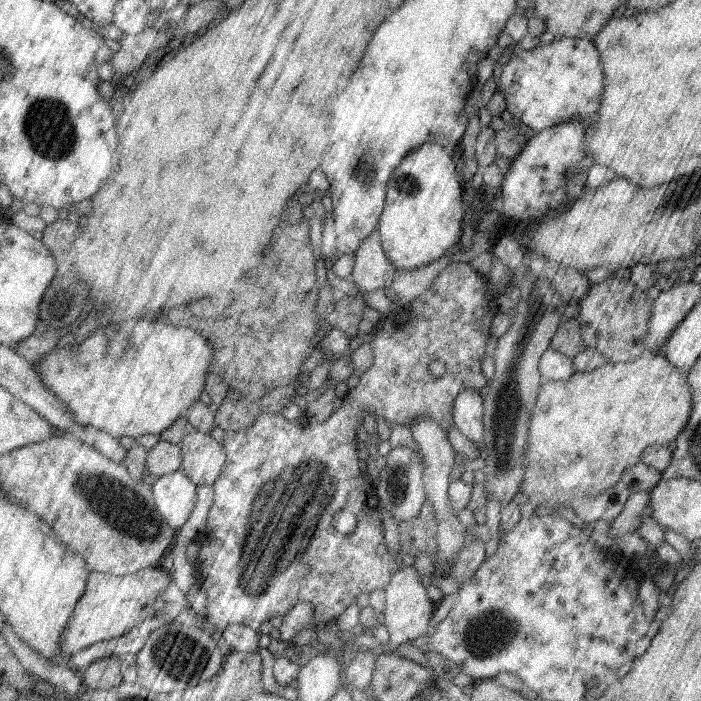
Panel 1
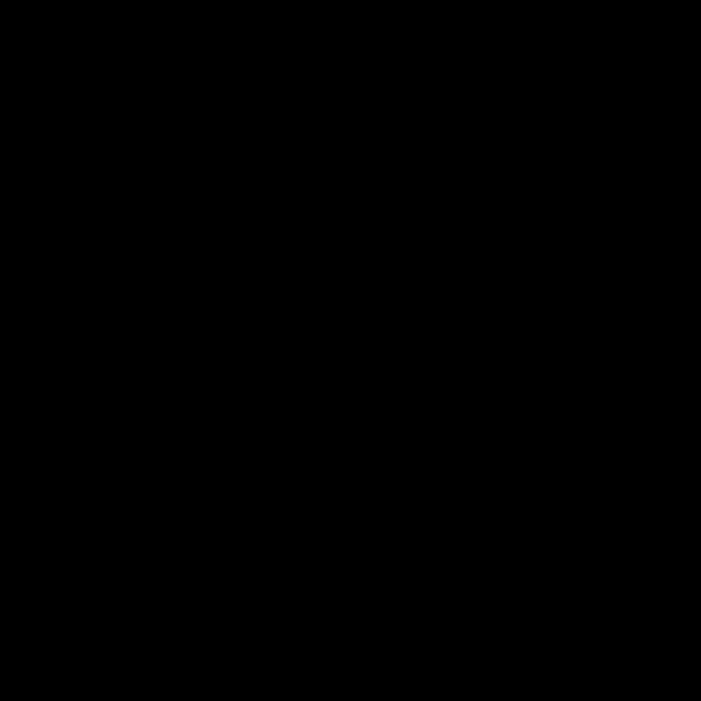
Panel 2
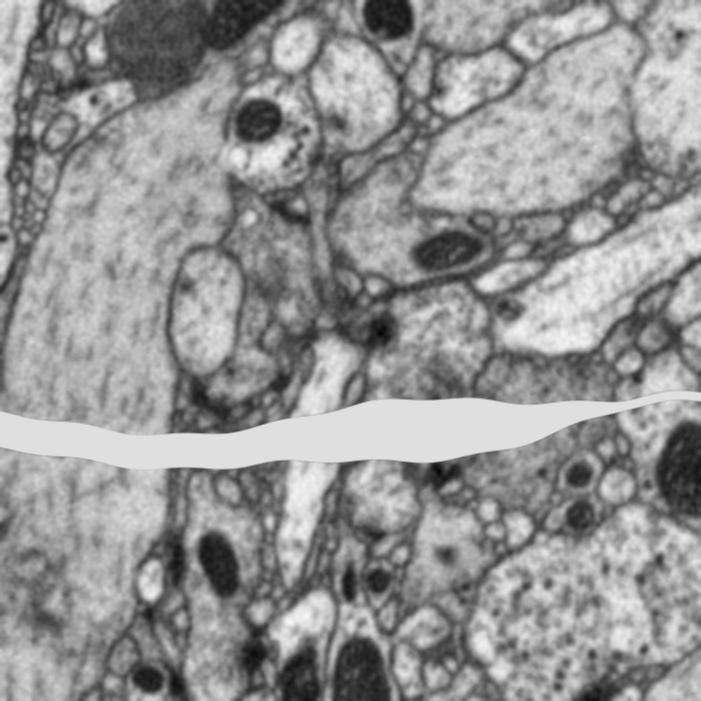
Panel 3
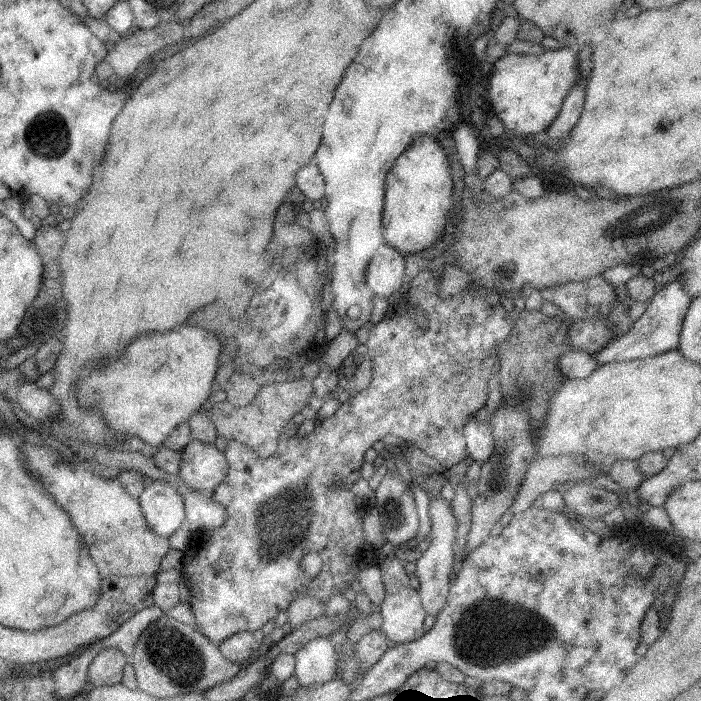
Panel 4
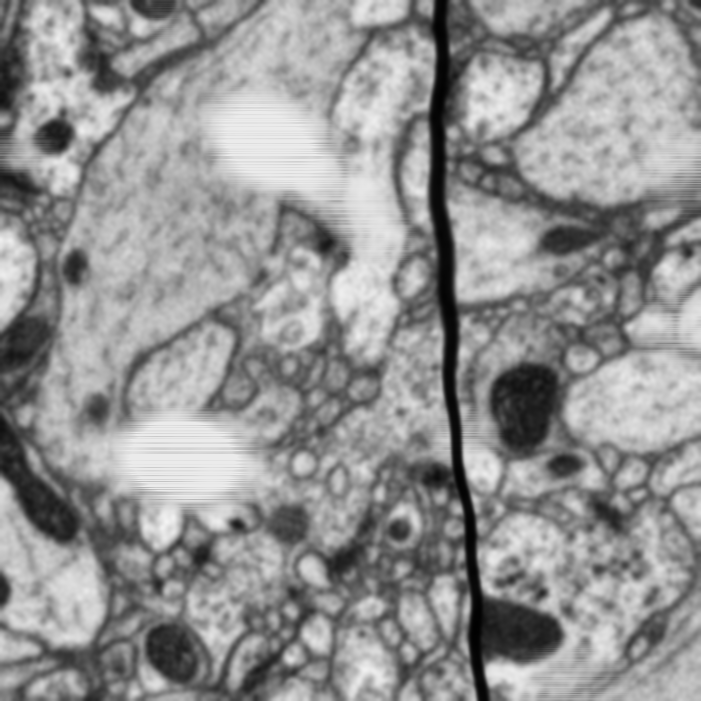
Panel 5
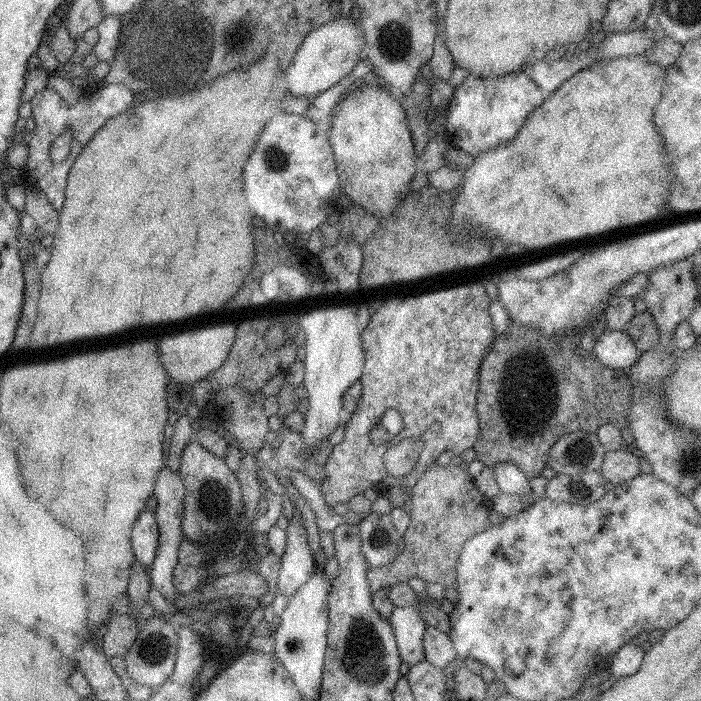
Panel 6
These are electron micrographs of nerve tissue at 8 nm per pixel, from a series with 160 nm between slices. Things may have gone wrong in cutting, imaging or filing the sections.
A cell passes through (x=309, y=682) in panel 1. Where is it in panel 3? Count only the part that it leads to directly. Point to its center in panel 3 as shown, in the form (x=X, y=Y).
(x=311, y=469)

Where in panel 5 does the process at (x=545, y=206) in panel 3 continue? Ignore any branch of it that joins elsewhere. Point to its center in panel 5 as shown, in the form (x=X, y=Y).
(x=627, y=127)

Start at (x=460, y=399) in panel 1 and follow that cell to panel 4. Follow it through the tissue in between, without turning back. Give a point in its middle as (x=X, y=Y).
(x=479, y=440)

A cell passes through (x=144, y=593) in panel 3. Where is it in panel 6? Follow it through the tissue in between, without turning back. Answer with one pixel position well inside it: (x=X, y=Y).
(x=144, y=540)

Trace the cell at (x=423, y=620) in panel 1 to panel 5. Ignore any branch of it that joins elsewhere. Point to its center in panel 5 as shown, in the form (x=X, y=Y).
(x=414, y=617)

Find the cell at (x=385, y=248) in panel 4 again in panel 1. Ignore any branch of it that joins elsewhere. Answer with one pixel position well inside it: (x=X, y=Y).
(x=372, y=270)

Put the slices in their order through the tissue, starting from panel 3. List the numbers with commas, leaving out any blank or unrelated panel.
3, 6, 5, 4, 1

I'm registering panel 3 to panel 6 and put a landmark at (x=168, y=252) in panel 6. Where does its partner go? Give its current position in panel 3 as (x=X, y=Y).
(x=163, y=217)

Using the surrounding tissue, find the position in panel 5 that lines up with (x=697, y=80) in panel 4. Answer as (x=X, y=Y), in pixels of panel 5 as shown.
(x=687, y=80)

